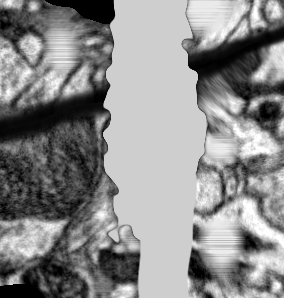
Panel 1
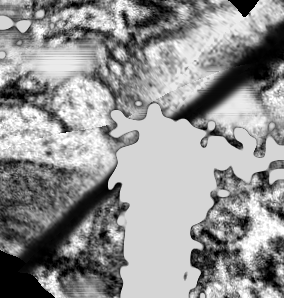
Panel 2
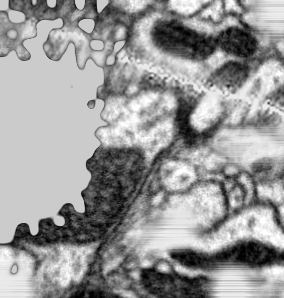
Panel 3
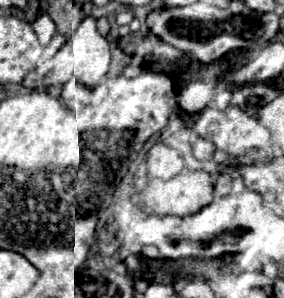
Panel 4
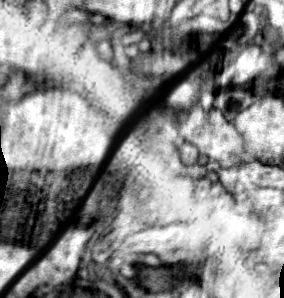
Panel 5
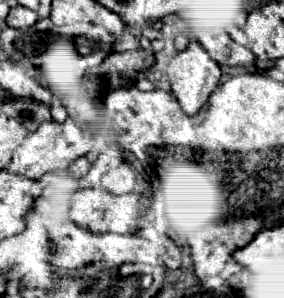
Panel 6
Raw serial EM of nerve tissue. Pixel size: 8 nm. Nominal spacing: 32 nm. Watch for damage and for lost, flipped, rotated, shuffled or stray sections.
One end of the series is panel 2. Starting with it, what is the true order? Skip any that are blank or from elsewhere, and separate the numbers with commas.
2, 6, 5, 4, 1, 3

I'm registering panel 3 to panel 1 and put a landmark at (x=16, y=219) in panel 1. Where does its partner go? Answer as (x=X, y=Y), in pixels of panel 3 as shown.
(x=50, y=244)

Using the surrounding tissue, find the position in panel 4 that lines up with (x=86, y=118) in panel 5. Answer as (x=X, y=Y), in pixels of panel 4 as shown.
(x=58, y=117)

